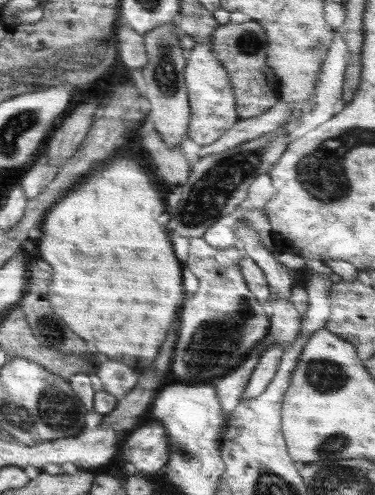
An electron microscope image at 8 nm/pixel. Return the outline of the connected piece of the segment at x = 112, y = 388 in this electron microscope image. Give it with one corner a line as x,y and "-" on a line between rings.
109,360
99,366
97,376
103,380
104,390
122,399
137,384
137,374
123,362

